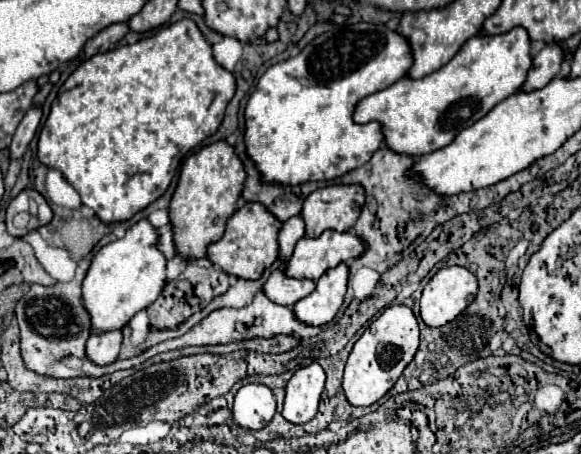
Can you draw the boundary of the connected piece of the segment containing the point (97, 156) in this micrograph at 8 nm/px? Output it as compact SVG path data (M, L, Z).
M180 19L134 45L100 53L80 63L52 103L38 137L38 159L62 171L66 181L80 193L82 203L94 209L104 223L128 221L162 197L178 163L218 131L234 91L234 75L216 63L212 45L200 33L198 25L192 19Z

